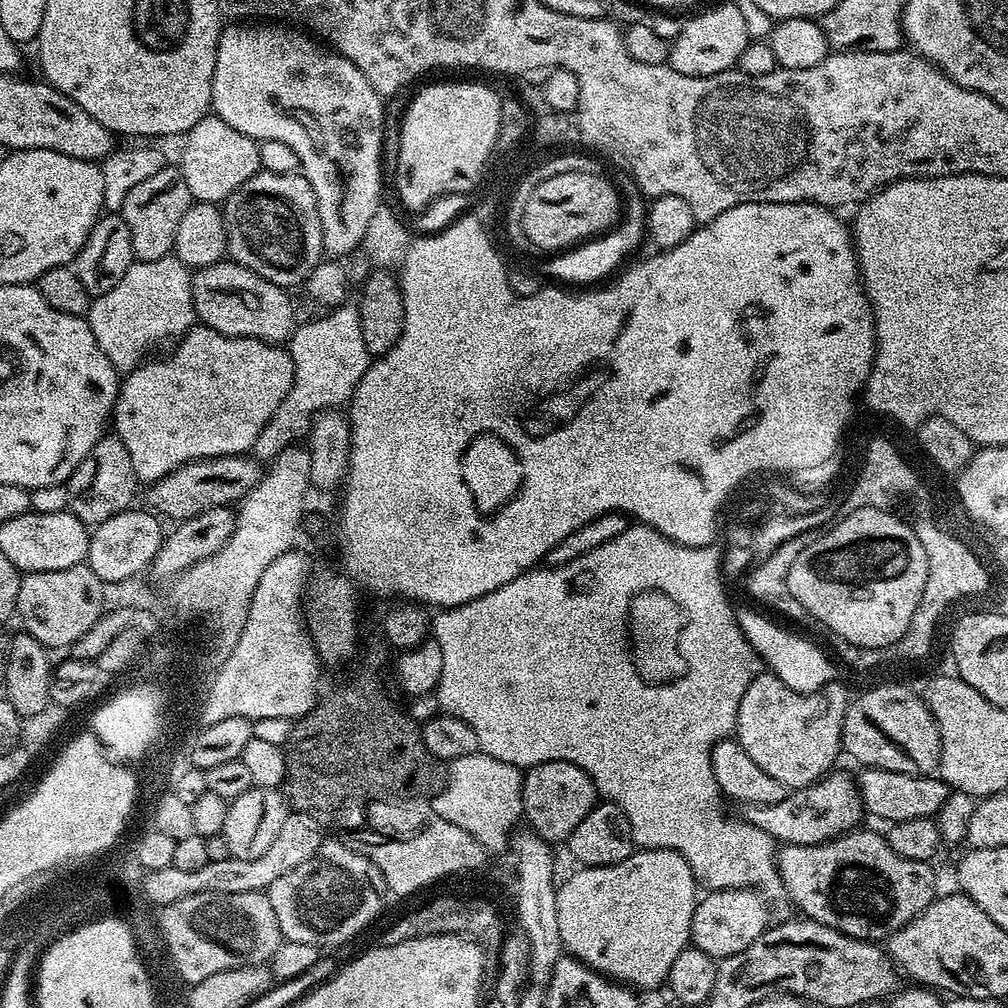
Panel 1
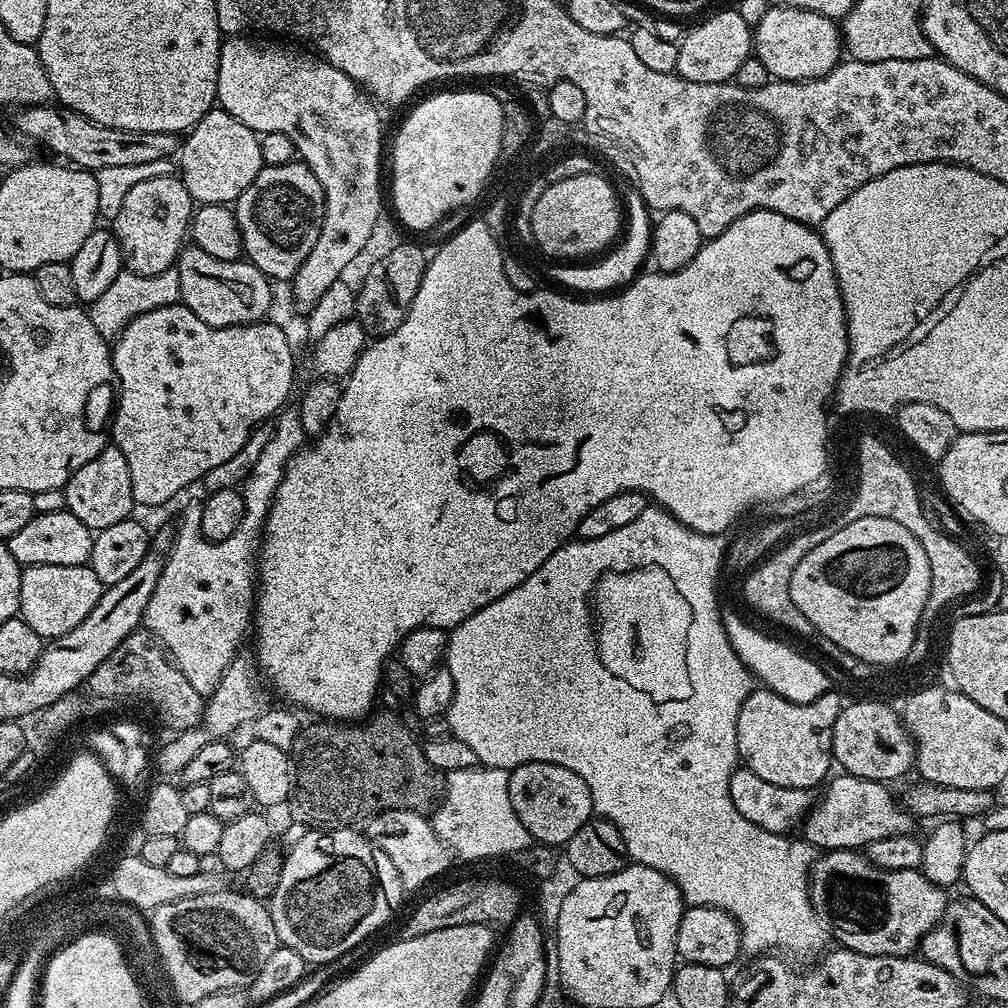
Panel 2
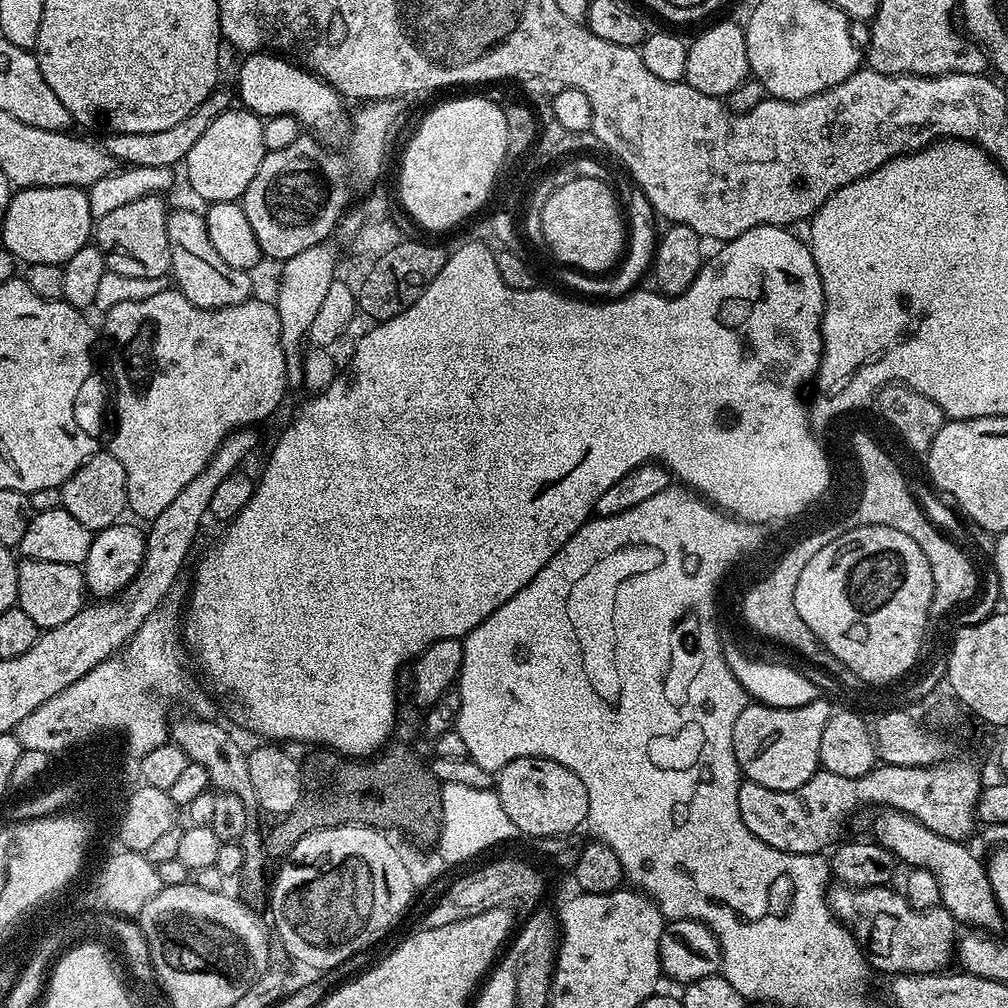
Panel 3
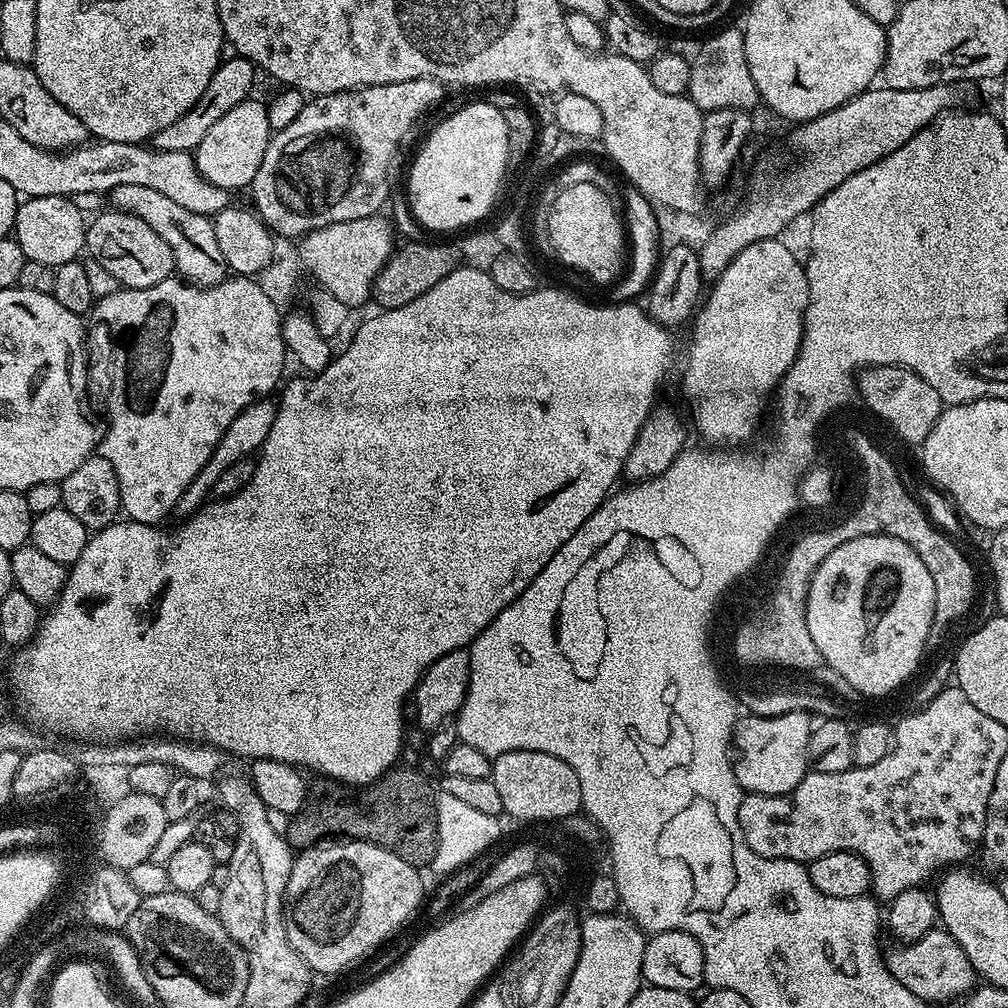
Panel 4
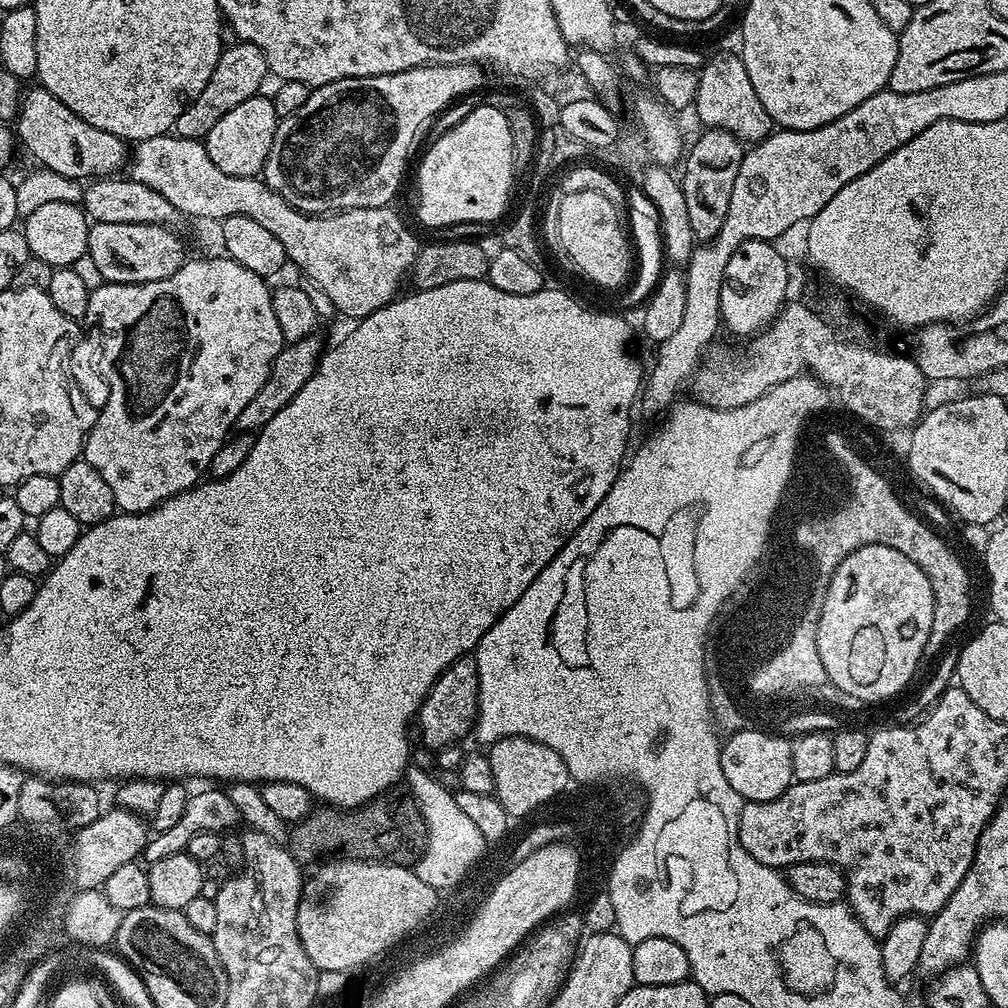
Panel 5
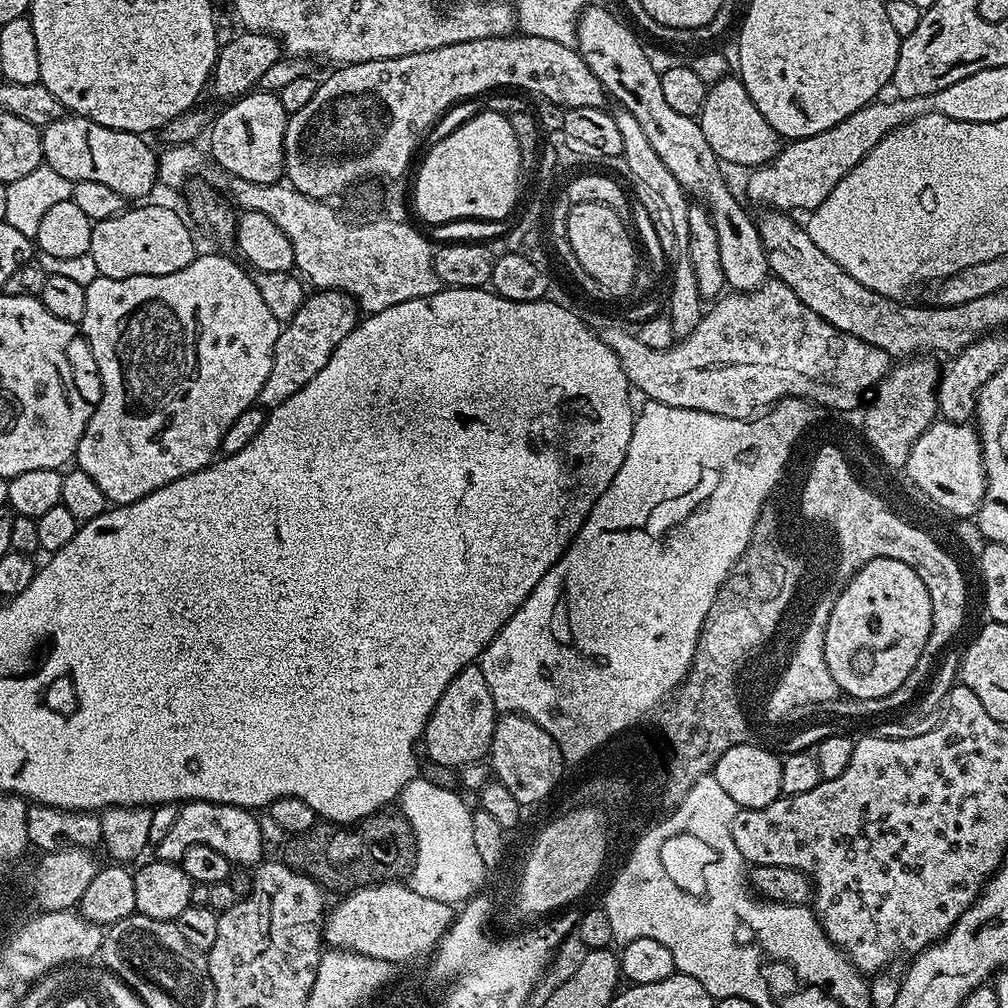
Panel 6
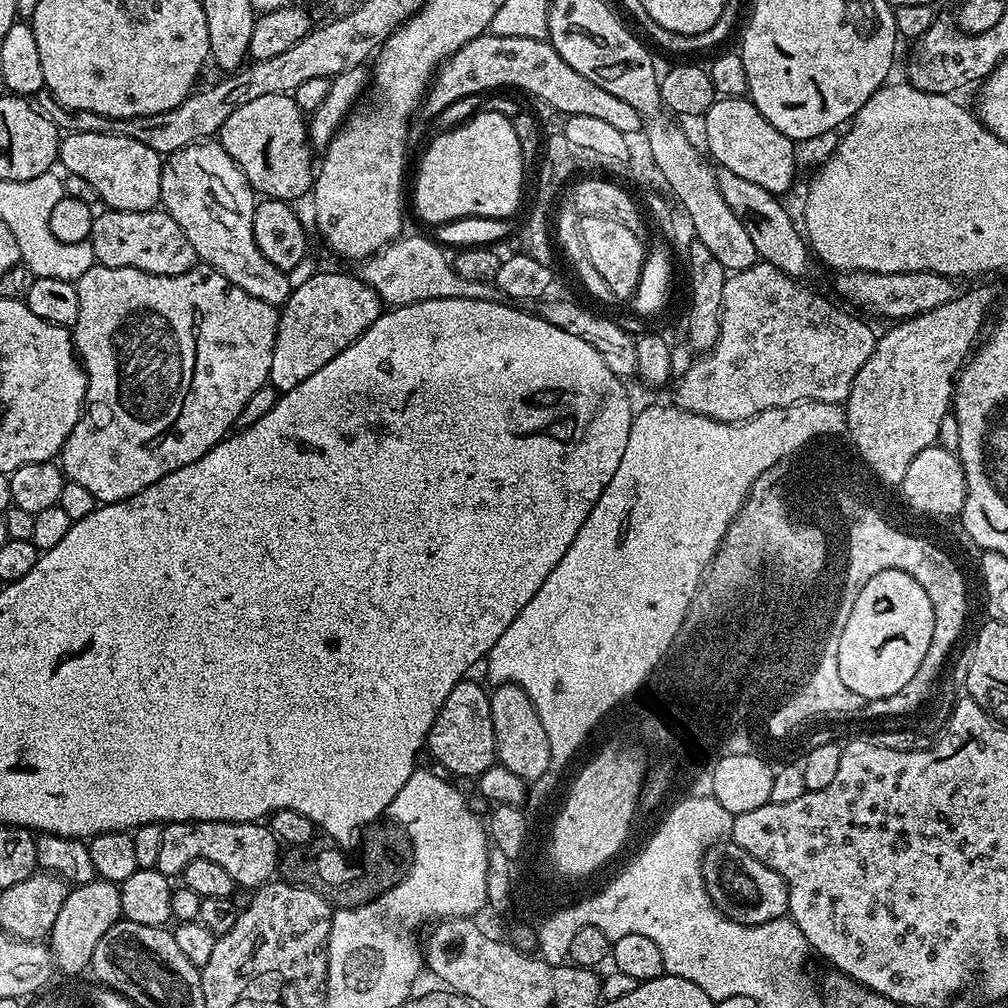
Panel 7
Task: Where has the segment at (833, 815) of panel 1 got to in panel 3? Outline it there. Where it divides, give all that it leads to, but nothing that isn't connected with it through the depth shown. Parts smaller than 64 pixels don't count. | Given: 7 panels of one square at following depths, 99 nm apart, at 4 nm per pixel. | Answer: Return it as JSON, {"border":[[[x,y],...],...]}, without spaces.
{"border":[[[880,810],[872,820],[871,839],[896,855],[897,861],[908,863],[912,868],[927,868],[936,876],[940,891],[940,904],[964,926],[976,930],[996,930],[1002,923],[1000,907],[988,877],[988,869],[983,859],[979,860],[967,847],[967,843],[950,838],[942,838],[942,834],[934,834],[922,822],[918,822],[905,812]]]}

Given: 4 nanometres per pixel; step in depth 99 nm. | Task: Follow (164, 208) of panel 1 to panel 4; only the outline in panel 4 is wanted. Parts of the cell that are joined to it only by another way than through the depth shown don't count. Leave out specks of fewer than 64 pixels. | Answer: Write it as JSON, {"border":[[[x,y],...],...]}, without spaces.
{"border":[[[104,210],[93,215],[84,233],[84,243],[87,255],[106,266],[106,270],[126,288],[158,286],[158,282],[169,279],[176,272],[176,255],[170,246],[134,214]]]}

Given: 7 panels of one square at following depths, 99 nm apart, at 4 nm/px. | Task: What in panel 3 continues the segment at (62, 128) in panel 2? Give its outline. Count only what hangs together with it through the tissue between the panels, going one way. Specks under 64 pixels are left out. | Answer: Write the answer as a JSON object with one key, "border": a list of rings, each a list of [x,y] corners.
{"border":[[[224,86],[217,87],[216,91],[208,95],[206,102],[202,102],[202,106],[198,106],[193,112],[186,114],[186,118],[182,118],[182,122],[177,122],[175,126],[170,126],[170,130],[162,130],[161,132],[114,132],[105,135],[106,138],[102,140],[102,147],[112,155],[113,160],[120,166],[175,169],[177,166],[183,165],[184,160],[190,154],[190,146],[194,146],[194,142],[198,142],[198,138],[202,138],[206,126],[210,126],[210,122],[214,118],[218,118],[233,107],[234,96],[231,91],[229,92],[224,89]]]}

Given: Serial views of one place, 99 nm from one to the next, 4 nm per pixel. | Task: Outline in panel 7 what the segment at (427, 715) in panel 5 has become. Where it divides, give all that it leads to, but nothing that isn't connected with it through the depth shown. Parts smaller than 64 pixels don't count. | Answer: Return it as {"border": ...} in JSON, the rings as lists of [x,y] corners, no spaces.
{"border":[[[468,678],[460,680],[458,686],[454,686],[450,698],[446,698],[442,710],[438,710],[434,726],[430,726],[428,731],[426,752],[446,771],[456,776],[478,778],[497,763],[496,739],[492,737],[492,715],[486,692],[470,681]]]}

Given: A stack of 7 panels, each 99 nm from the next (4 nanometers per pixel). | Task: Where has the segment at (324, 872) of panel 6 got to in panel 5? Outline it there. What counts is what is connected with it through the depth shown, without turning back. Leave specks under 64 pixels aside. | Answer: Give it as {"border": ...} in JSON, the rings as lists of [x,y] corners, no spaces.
{"border":[[[386,794],[375,796],[357,808],[317,807],[309,812],[305,820],[291,825],[286,847],[293,858],[304,866],[311,860],[319,861],[333,854],[354,860],[394,864],[412,860],[420,850],[420,844],[423,844],[423,828],[416,816],[420,808],[408,794],[396,796],[392,801],[389,798]]]}

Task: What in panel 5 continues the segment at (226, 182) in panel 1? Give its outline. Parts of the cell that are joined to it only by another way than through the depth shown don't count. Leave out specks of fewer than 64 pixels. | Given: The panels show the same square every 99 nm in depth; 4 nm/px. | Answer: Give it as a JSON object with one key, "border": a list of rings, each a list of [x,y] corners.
{"border":[[[257,94],[246,98],[246,102],[241,102],[239,106],[234,106],[230,114],[222,114],[214,130],[210,130],[202,143],[210,154],[210,162],[214,162],[218,170],[235,176],[259,177],[270,154],[277,123],[278,117],[271,99],[267,95]]]}

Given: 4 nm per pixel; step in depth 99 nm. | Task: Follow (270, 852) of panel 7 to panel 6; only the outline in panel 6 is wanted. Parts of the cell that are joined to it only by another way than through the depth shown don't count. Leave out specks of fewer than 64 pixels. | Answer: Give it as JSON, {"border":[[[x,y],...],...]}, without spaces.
{"border":[[[189,800],[181,803],[179,809],[173,828],[166,833],[166,838],[162,838],[162,842],[154,845],[155,859],[175,864],[182,858],[182,854],[186,854],[186,850],[190,850],[190,846],[210,846],[218,850],[218,854],[226,854],[234,866],[256,866],[265,859],[262,830],[255,811],[229,804],[211,804],[205,800]]]}

